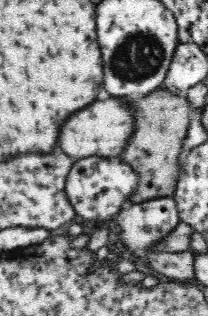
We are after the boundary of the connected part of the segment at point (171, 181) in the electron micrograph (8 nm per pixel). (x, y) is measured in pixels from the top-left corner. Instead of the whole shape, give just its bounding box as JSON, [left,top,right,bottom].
[120,87,192,204]

